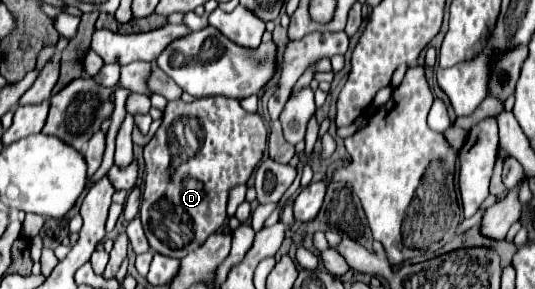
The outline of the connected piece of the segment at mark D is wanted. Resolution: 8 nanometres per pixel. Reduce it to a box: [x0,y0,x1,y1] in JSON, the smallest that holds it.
[141,97,267,259]

